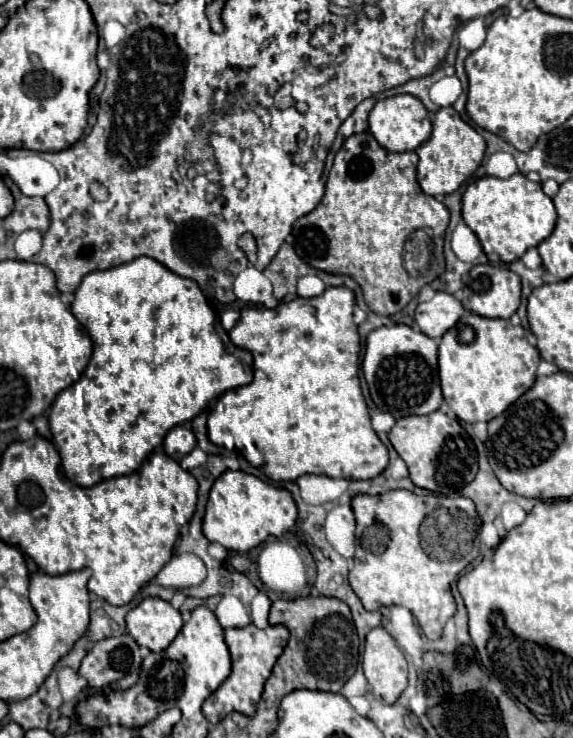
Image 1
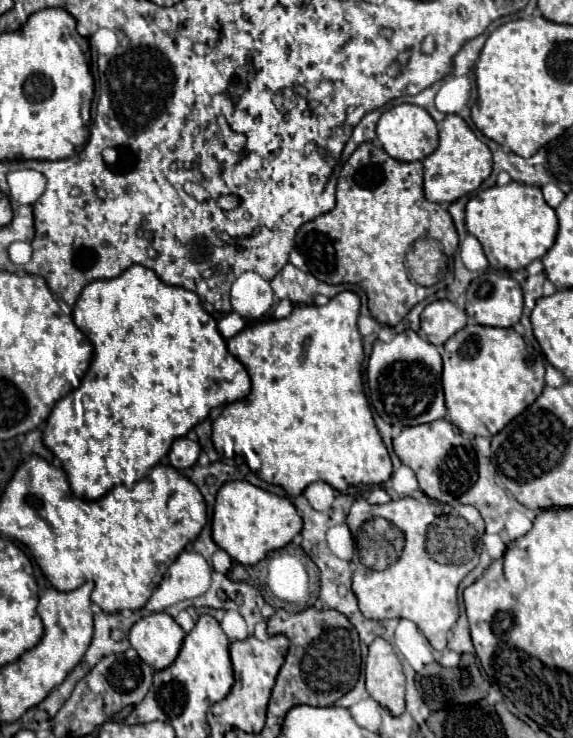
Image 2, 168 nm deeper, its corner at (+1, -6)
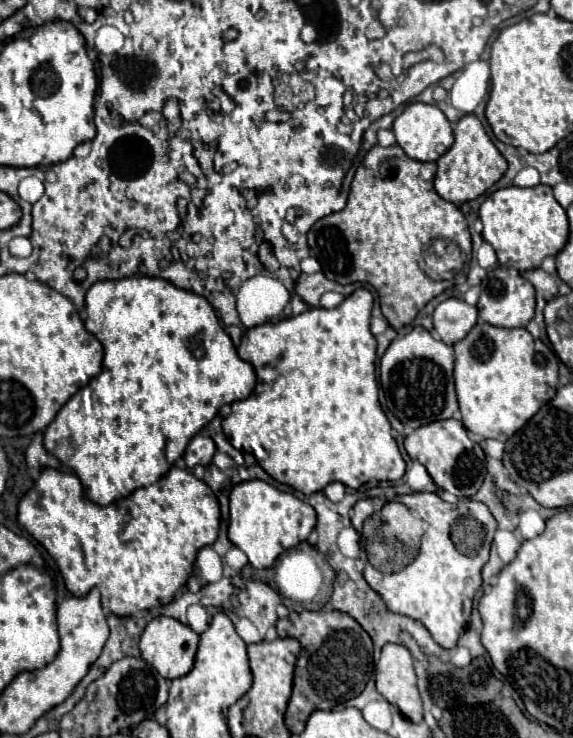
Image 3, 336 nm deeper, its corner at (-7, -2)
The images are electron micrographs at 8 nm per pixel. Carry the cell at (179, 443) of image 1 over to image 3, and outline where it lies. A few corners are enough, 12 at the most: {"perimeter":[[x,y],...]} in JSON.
{"perimeter":[[197,434],[189,442],[183,460],[189,468],[209,466],[215,442]]}

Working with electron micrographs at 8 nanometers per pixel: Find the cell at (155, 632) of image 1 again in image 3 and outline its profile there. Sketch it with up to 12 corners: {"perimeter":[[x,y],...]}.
{"perimeter":[[167,616],[145,626],[143,660],[175,680],[191,672],[199,634]]}

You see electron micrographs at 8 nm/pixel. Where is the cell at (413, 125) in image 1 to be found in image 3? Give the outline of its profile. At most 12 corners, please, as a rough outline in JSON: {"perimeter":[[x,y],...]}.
{"perimeter":[[423,102],[393,124],[413,160],[435,162],[453,144],[451,122]]}

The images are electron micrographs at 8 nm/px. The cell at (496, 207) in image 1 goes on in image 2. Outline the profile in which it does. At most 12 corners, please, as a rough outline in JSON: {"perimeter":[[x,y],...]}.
{"perimeter":[[491,186],[467,202],[467,230],[493,270],[525,268],[553,246],[539,186]]}

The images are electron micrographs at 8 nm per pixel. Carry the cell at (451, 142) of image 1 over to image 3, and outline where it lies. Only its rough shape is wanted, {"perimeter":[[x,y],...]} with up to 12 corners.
{"perimeter":[[475,114],[453,128],[435,190],[461,206],[485,194],[507,160]]}

